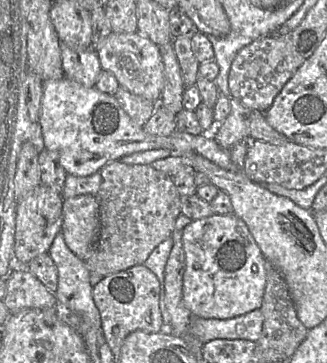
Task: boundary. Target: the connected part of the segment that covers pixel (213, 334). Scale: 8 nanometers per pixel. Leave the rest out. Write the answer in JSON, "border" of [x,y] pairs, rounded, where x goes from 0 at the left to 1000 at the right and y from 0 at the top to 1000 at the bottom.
{"border":[[[798,848],[700,879],[584,879],[578,920],[627,948],[654,934],[743,934],[786,939],[798,928],[804,865]]]}

